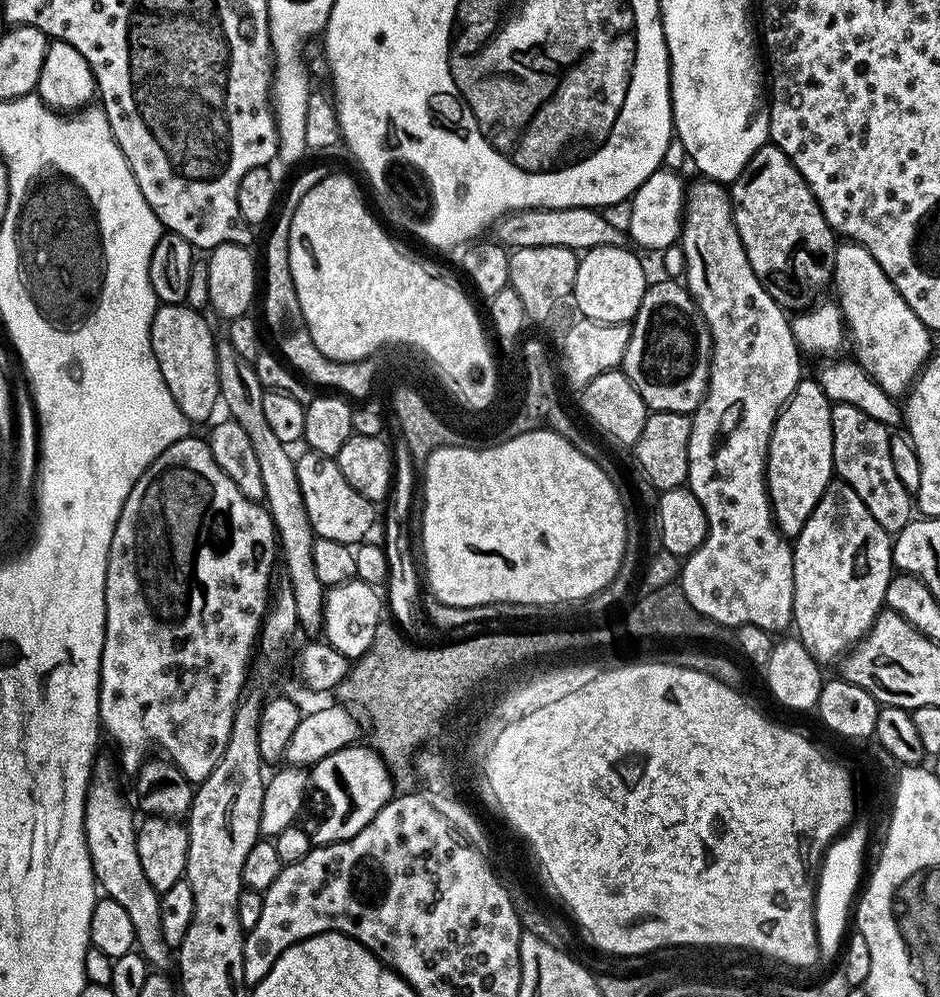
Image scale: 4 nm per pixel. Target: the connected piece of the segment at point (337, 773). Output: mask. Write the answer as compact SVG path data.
M360 747L343 748L311 765L311 787L317 788L328 803L324 821L316 829L311 829L313 845L337 844L354 838L354 834L358 834L358 830L370 823L387 806L388 801L393 799L394 785L388 765L371 747Z

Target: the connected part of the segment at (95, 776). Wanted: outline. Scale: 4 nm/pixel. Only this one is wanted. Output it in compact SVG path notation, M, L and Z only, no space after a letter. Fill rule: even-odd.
M103 758L93 763L92 779L88 781L88 797L84 799L84 837L88 843L92 869L99 891L107 899L119 902L126 910L134 925L136 948L140 955L153 969L168 970L171 964L173 967L174 952L162 938L161 893L150 886L150 878L146 878L142 862L138 862L138 820L132 817L133 805L128 805L128 800L120 789L120 780L116 777L117 765L113 761L112 764Z

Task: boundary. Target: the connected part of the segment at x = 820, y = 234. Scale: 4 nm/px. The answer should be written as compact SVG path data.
M771 142L763 144L750 158L750 162L746 162L740 177L732 181L730 195L732 217L738 230L738 238L742 238L746 258L764 289L785 310L807 309L819 297L816 295L824 287L826 289L829 287L838 237L826 222L810 186L806 186L794 162L790 162L788 155L777 144Z

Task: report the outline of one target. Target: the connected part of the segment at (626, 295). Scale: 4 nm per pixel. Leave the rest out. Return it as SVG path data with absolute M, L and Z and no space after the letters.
M598 246L589 248L577 259L571 299L576 300L576 308L580 311L577 313L583 319L603 324L626 324L635 318L650 283L643 262L635 254L628 246Z

